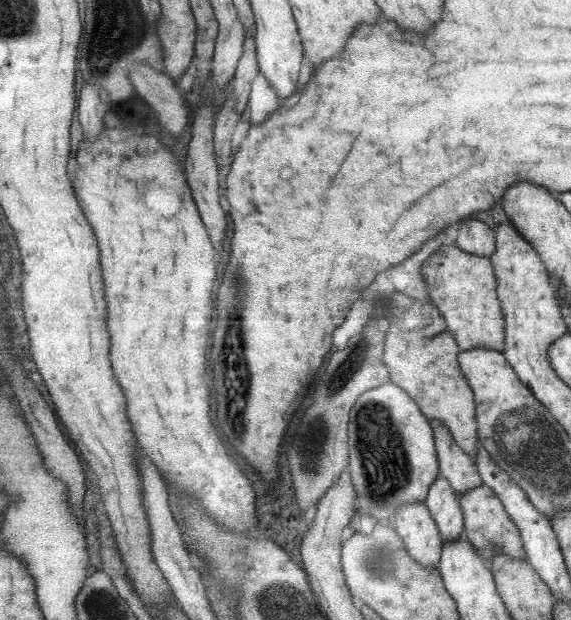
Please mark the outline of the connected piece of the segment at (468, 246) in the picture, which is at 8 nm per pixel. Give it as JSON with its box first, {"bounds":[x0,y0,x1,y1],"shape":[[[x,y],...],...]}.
{"bounds":[455,216,496,258],"shape":[[[475,216],[465,218],[455,244],[469,254],[491,258],[496,249],[496,230]]]}

